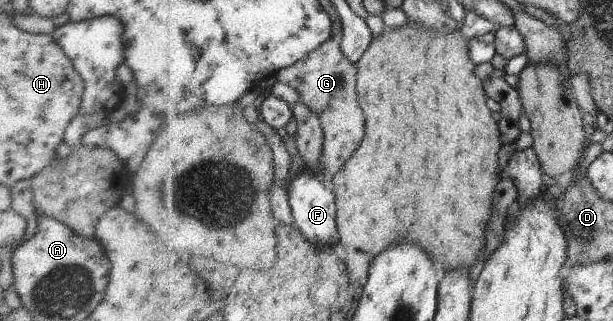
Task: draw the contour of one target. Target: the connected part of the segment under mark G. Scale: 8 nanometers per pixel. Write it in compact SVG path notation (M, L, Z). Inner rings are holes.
M339 38L329 39L313 51L309 58L277 74L277 80L290 84L300 94L301 100L320 114L324 133L324 172L335 176L360 147L366 135L366 114L359 102L358 66L341 50Z

